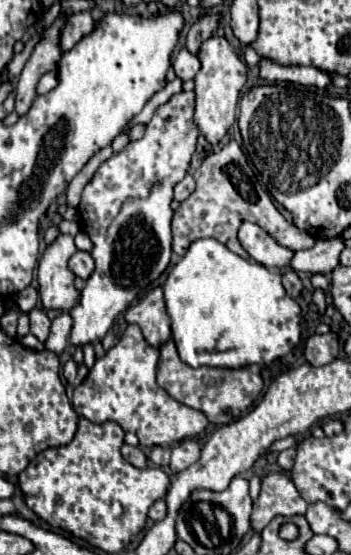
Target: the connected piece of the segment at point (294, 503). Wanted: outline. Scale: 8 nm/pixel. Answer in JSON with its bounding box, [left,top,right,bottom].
[252,472,308,532]

